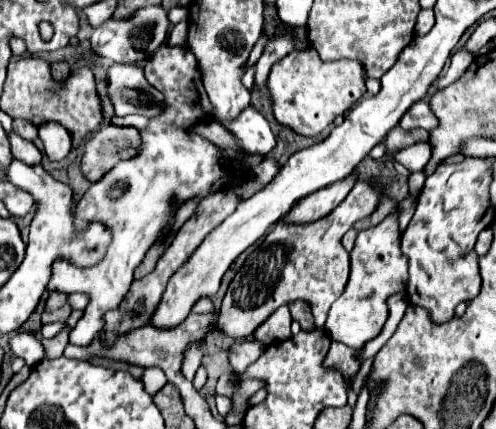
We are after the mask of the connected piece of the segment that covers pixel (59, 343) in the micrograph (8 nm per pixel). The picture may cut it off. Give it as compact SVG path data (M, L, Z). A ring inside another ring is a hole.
M65 326L65 330L59 332L59 334L57 334L55 338L51 338L51 340L41 338L41 344L43 344L43 348L45 348L45 358L47 358L47 360L49 360L49 358L59 358L59 356L63 354L67 342L69 342L69 326Z

